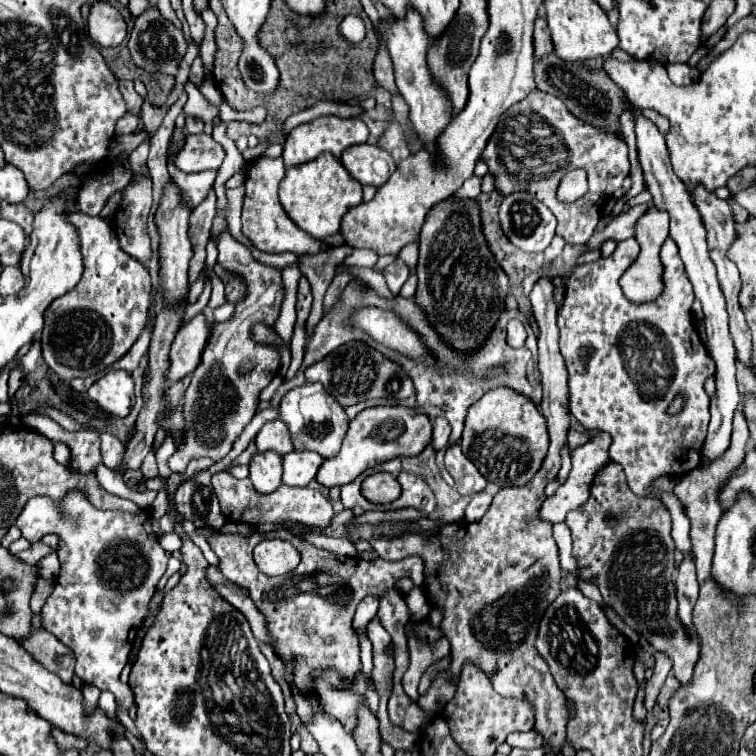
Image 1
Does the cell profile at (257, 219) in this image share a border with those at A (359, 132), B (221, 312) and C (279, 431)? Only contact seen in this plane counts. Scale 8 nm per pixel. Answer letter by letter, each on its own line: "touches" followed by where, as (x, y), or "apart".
A: touches (283, 161)
B: apart
C: apart

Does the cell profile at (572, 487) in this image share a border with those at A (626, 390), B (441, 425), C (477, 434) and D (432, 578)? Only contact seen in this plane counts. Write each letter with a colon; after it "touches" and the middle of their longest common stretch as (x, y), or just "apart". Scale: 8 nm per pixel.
A: touches (610, 441)
B: apart
C: apart
D: touches (538, 515)

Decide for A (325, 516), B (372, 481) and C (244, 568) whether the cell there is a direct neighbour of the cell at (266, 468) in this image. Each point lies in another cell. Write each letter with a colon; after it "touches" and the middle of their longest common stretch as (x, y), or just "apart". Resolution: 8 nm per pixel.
A: touches (258, 491)
B: apart
C: apart

